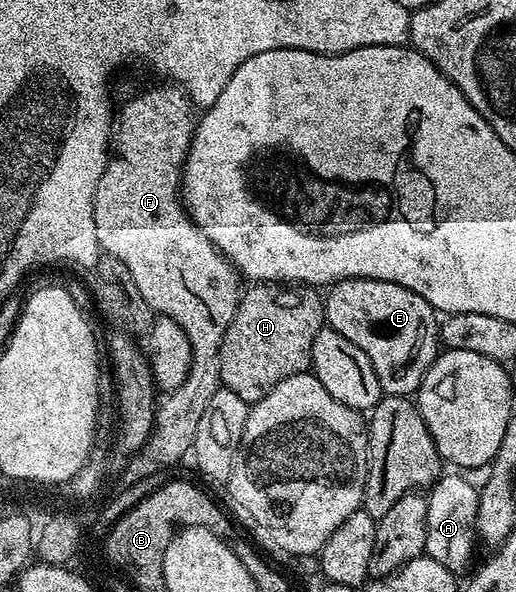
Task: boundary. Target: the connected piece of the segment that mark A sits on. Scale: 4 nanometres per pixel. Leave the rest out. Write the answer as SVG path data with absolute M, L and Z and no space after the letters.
M459 472L445 473L436 479L427 491L426 544L424 554L438 560L447 570L460 576L472 562L472 553L478 547L476 537L476 513L478 512L478 490L466 484Z

